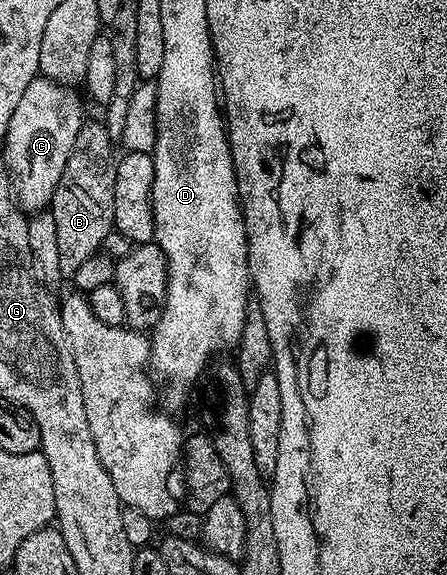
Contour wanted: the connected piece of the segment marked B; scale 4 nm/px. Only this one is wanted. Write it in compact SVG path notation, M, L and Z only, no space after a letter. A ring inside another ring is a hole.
M85 122L79 129L79 137L75 137L75 145L71 149L71 157L67 157L63 177L59 177L59 185L53 194L51 210L55 217L55 233L59 240L59 269L62 276L72 277L90 257L98 254L105 246L107 233L115 229L113 214L115 213L115 173L118 156L113 155L113 147L115 147L115 141L109 136L104 122Z

